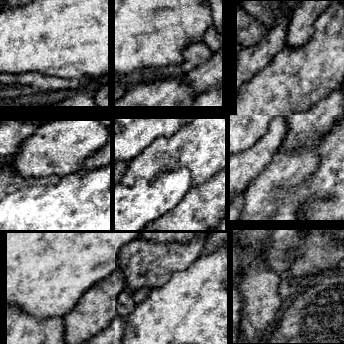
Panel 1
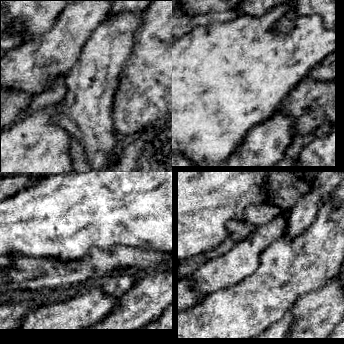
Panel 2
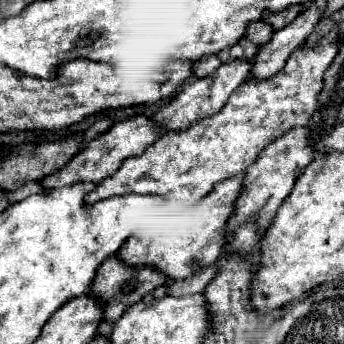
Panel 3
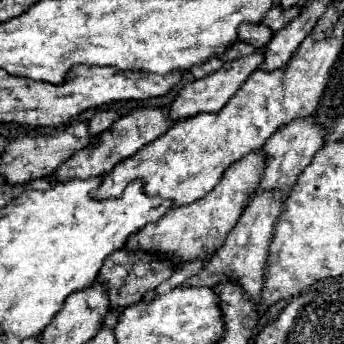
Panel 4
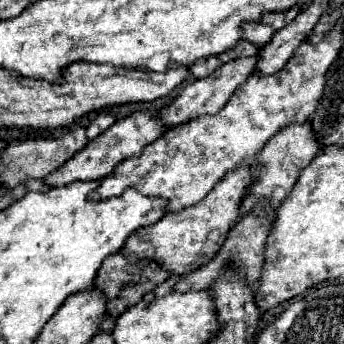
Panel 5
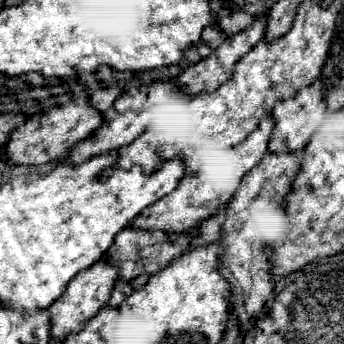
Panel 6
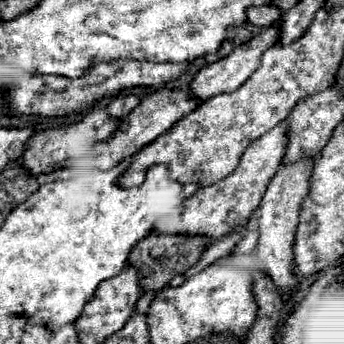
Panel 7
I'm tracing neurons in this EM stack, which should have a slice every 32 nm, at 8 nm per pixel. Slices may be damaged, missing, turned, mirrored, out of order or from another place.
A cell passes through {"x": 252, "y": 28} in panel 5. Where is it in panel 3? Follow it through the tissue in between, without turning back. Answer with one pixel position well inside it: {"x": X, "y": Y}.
{"x": 259, "y": 33}

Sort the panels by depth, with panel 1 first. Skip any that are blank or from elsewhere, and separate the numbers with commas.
1, 6, 2, 7, 4, 5, 3

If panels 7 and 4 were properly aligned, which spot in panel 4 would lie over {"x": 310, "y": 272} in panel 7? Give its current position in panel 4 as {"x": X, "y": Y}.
{"x": 283, "y": 294}

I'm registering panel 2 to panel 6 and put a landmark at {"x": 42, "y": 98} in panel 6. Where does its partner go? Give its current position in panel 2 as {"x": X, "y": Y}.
{"x": 60, "y": 281}

